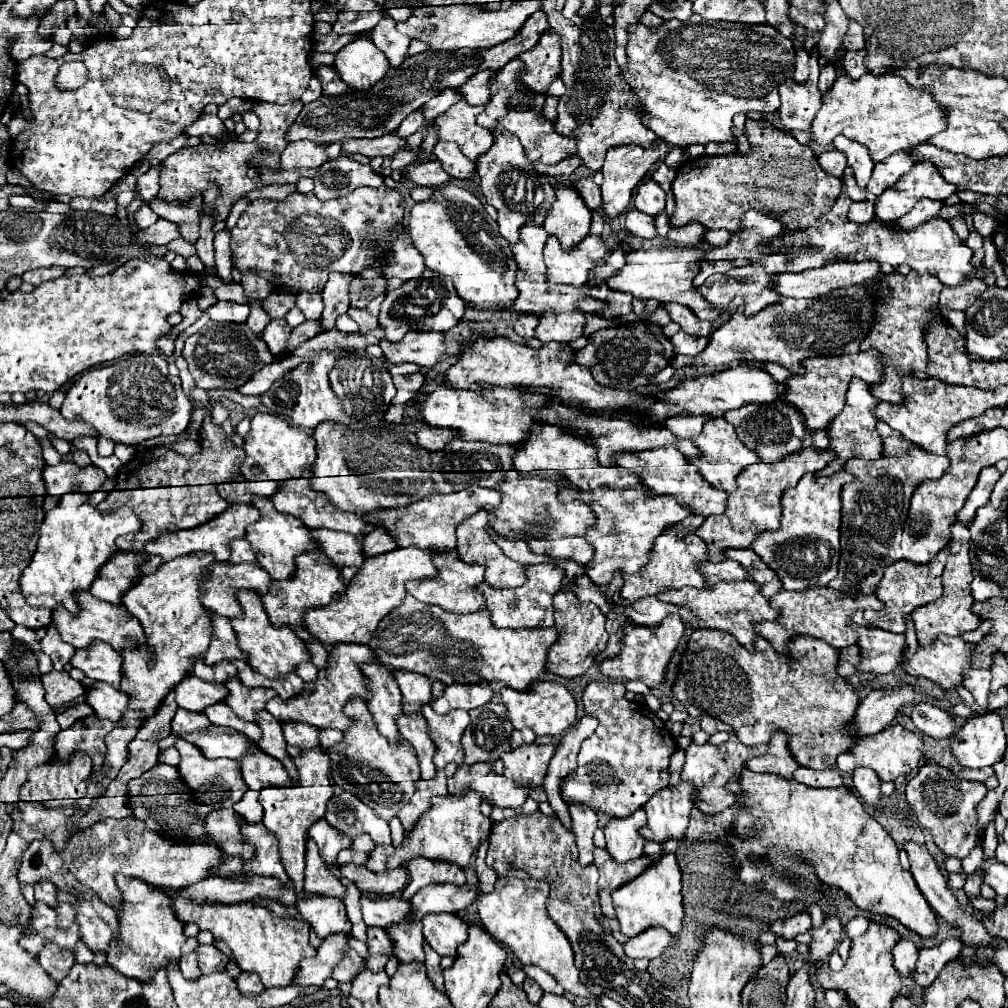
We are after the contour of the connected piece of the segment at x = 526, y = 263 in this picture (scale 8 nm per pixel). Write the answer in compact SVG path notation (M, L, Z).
M527 224L521 228L521 242L513 246L513 256L521 272L539 272L545 274L543 262L543 244L547 240L547 232L543 226Z

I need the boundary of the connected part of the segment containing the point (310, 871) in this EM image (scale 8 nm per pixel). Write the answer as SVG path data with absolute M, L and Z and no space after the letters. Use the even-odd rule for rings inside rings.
M307 840L307 864L305 864L305 890L311 894L325 894L325 896L345 896L345 886L341 880L325 866L317 852L317 844Z

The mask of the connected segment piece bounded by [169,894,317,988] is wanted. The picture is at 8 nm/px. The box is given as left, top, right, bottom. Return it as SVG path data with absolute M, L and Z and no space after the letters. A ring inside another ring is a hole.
M169 894L173 898L173 906L177 908L177 916L187 924L187 922L195 922L199 924L203 930L211 930L211 934L215 938L225 940L225 944L231 948L233 952L233 960L235 964L243 970L243 972L255 972L265 988L277 988L277 986L287 986L293 982L293 976L297 976L299 972L299 962L305 956L315 956L317 950L309 944L309 924L307 922L299 922L299 920L287 920L287 918L279 918L275 914L271 914L267 908L263 906L251 906L251 902L243 902L243 904L233 904L233 906L219 906L219 904L195 904L191 900L179 898L175 894Z

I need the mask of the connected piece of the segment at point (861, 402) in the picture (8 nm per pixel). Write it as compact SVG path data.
M851 380L847 390L847 402L843 412L833 420L829 426L829 450L837 454L837 458L825 470L841 470L849 458L863 458L863 460L879 460L883 456L881 436L877 436L877 416L873 416L873 408L877 408L879 400L869 392L869 384L863 380Z

